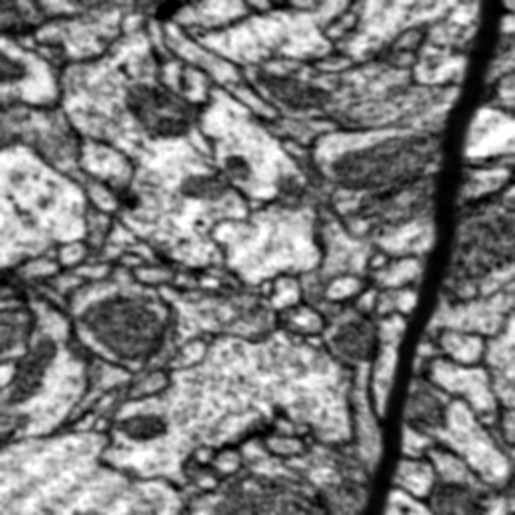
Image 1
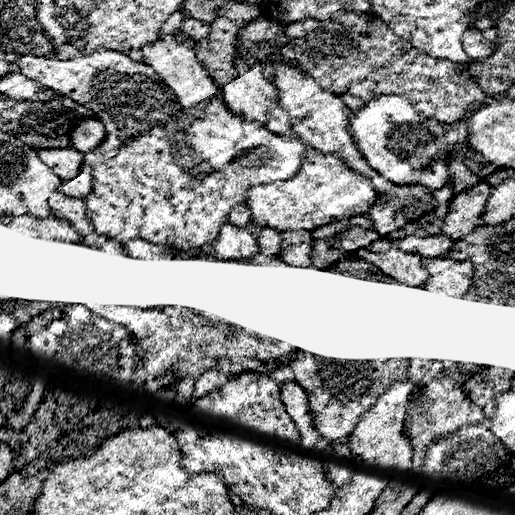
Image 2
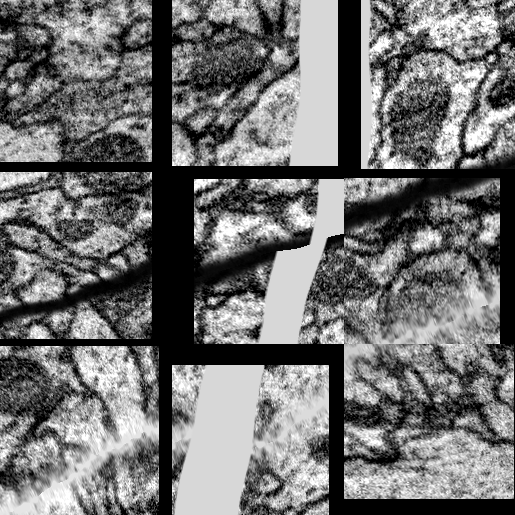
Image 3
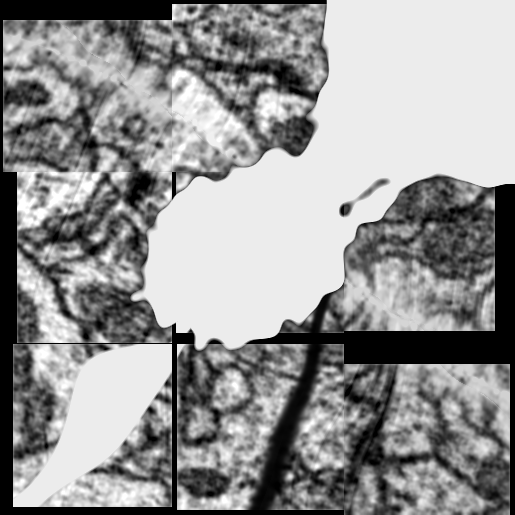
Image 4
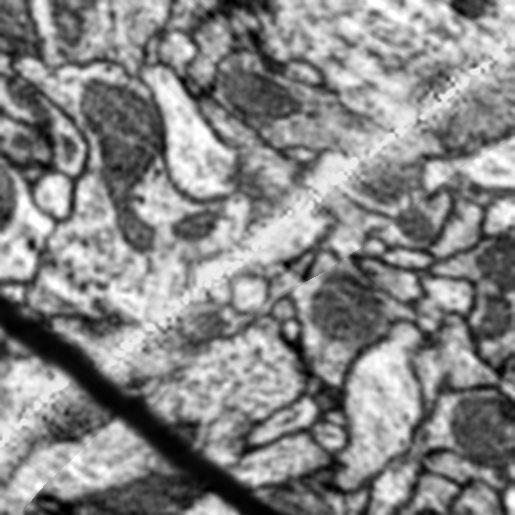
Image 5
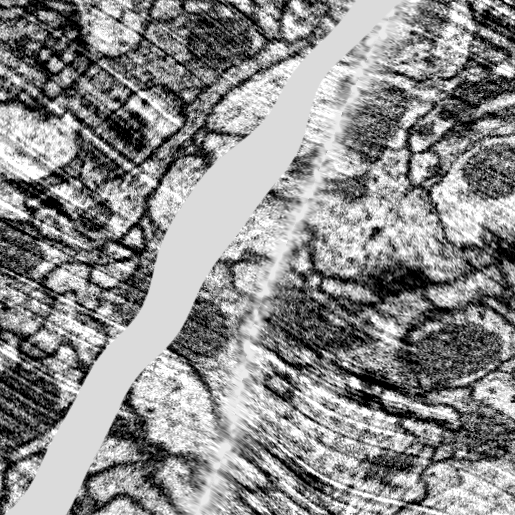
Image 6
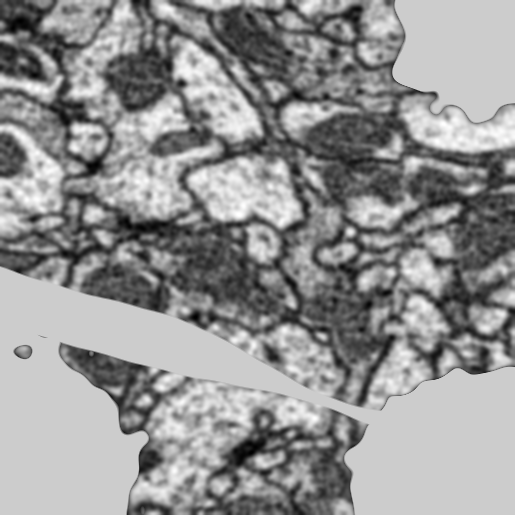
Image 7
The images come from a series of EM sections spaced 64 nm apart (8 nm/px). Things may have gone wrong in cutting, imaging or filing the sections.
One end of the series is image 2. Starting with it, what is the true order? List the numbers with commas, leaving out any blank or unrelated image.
2, 5, 6, 3, 7, 1, 4

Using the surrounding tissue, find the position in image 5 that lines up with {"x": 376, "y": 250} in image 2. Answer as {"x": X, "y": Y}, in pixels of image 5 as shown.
{"x": 367, "y": 260}

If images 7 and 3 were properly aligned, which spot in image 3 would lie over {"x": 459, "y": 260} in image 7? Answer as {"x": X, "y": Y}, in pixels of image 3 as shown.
{"x": 4, "y": 282}

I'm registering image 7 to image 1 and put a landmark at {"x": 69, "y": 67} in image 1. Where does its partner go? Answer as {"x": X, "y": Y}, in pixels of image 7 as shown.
{"x": 64, "y": 57}

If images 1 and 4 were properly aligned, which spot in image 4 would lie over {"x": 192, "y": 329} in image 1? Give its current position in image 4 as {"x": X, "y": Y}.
{"x": 219, "y": 352}

